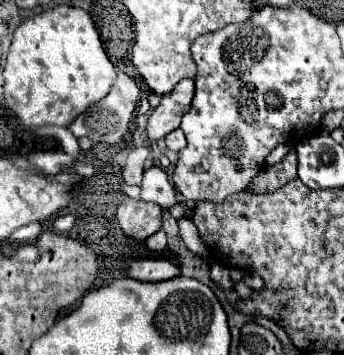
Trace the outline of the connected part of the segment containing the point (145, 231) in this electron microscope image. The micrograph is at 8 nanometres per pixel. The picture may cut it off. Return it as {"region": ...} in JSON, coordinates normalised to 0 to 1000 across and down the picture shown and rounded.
{"region":[[[358,561],[340,583],[340,623],[369,668],[416,679],[468,645],[468,589],[410,561]]]}

